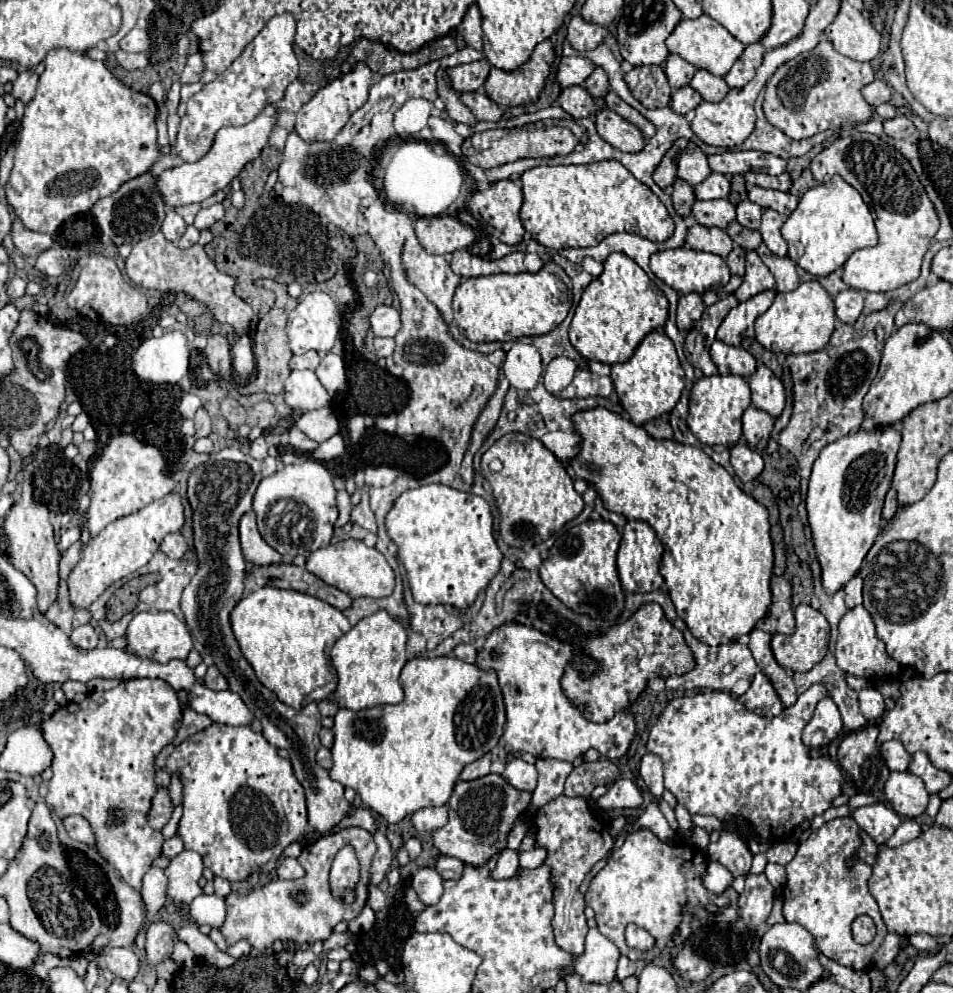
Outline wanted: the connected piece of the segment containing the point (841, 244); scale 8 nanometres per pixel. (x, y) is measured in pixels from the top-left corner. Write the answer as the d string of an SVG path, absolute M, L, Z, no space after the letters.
M835 175L831 181L811 187L801 199L797 209L787 217L781 229L791 249L791 259L815 277L829 275L839 269L851 253L877 243L877 229L867 203L861 193Z

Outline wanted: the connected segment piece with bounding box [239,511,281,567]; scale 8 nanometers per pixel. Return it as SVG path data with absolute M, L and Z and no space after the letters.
M249 511L243 515L241 523L239 523L239 533L241 533L241 547L243 547L243 555L245 561L249 565L271 565L271 563L281 563L281 555L271 549L263 537L257 531L257 523L255 523L255 513Z

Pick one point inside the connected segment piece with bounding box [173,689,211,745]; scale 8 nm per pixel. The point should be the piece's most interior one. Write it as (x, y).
(193, 722)

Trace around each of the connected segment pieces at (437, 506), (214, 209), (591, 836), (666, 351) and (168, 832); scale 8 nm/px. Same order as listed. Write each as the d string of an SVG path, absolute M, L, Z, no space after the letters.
M423 485L401 493L385 517L385 529L391 541L399 547L397 555L405 565L413 599L423 605L443 603L457 609L469 607L477 599L477 593L495 577L503 561L493 539L493 515L489 503L479 495L457 491L447 485Z
M215 203L215 205L211 205L211 207L207 207L207 209L201 209L199 213L197 213L197 217L195 217L195 227L197 229L209 229L215 221L219 221L219 219L223 219L223 205L221 203Z
M559 795L555 801L543 805L535 813L535 837L537 847L547 847L549 855L545 863L551 867L551 879L555 881L555 917L553 917L553 931L555 941L561 949L579 955L583 953L583 941L589 931L587 919L583 915L585 901L579 893L579 885L587 877L587 873L601 861L613 847L613 837L609 831L591 815L589 805L583 797L565 797Z
M651 331L625 363L613 363L611 379L621 405L635 425L645 425L647 421L669 413L685 387L685 373L675 353L675 345L663 331Z
M182 804L175 807L175 809L172 813L171 819L169 820L167 825L161 830L161 833L165 839L169 839L176 834L178 823L182 816L182 813L183 813Z

